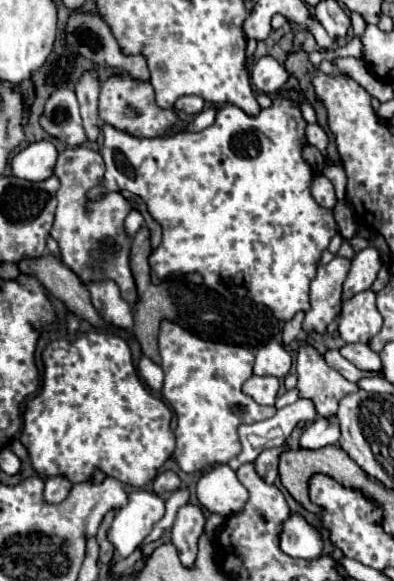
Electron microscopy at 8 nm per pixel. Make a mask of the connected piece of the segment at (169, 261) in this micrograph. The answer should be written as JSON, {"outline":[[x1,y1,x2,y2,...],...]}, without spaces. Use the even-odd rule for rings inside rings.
{"outline":[[282,91,278,95,278,99,274,99,270,109,262,109,258,117,248,117,244,111,240,111,236,105,226,105,218,111,216,123,204,131,180,131,168,137,154,137,154,139,138,139,132,137,124,131,114,129,112,125,102,125,102,133,104,133,104,145,100,149,100,155,104,157,104,165,106,165,106,173,102,177,102,183,92,187,88,191,88,201,98,201,100,197,112,193,112,191,130,191,132,195,140,197,146,203,148,213,152,215,154,221,160,223,162,227,162,243,160,247,150,255,150,267,152,271,164,279,172,273,200,273,204,277,204,285,208,289,214,291,228,291,234,297,248,297,254,303,262,303,268,309,272,309,272,313,280,319,280,321,290,321,298,311,308,311,310,309,310,281,312,277,316,277,316,263,320,261,322,251,328,247,332,235,336,233,336,221,334,215,328,213,328,209,320,209,320,205,316,205,312,193,310,193,310,183,314,179,314,171,310,169,310,165,302,159,302,143,306,141,304,135,304,117,296,105,296,91],[234,139,240,139,240,143,236,145]]}

